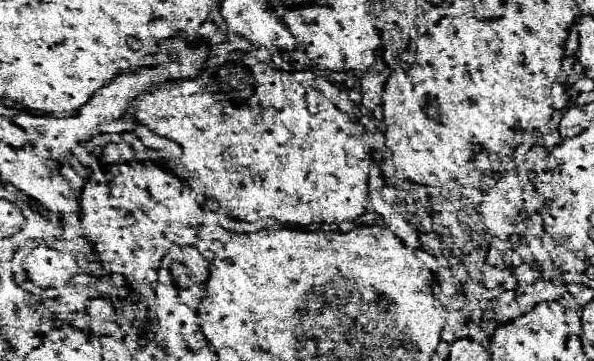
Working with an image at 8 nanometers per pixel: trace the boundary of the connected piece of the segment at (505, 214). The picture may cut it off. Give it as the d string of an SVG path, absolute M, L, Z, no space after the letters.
M515 173L503 175L485 193L479 211L493 239L507 239L515 231L521 203L523 203L523 185Z

